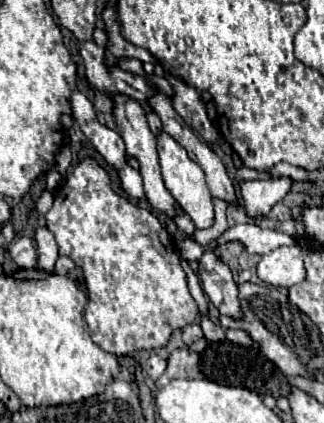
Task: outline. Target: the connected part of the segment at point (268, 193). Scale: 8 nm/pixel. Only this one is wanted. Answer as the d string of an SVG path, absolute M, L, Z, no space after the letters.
M290 177L268 179L268 181L244 181L242 183L242 197L248 215L264 217L274 203L278 203L292 187Z

